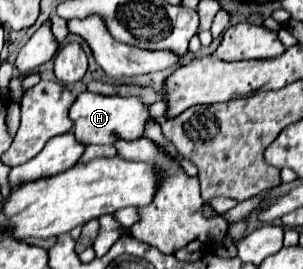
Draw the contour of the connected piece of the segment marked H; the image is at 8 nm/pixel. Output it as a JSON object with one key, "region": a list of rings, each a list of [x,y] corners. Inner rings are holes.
{"region":[[[84,91],[76,97],[76,101],[70,107],[70,119],[74,123],[72,131],[78,143],[82,145],[106,145],[114,143],[114,137],[122,137],[126,141],[134,141],[144,135],[144,123],[148,119],[148,109],[138,97],[104,97],[94,95],[90,91]]]}

